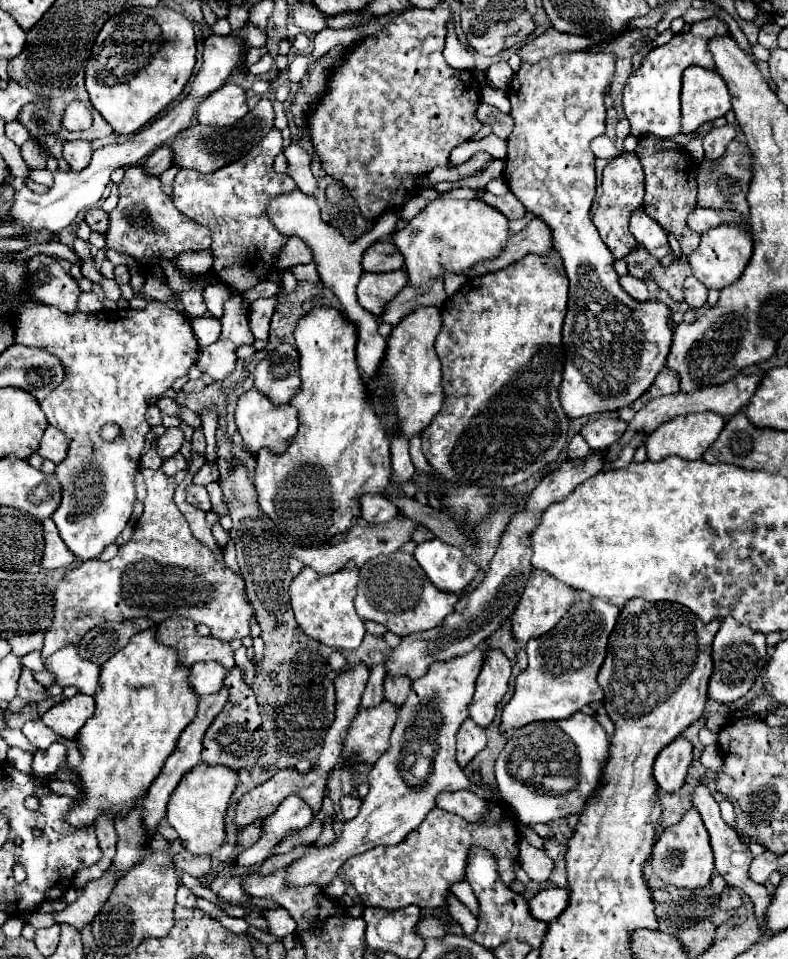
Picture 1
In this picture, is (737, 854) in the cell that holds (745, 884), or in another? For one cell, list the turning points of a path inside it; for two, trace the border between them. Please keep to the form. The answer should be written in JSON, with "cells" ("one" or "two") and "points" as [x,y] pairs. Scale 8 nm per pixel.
{"cells":"one","points":[[740,876]]}

